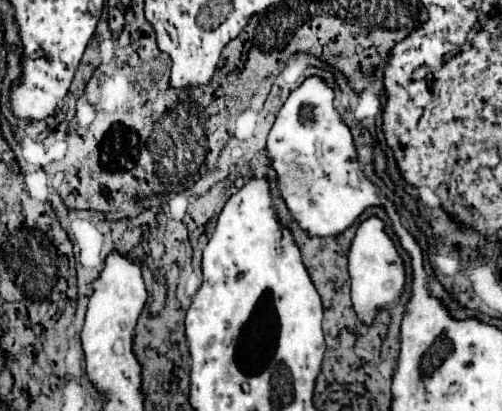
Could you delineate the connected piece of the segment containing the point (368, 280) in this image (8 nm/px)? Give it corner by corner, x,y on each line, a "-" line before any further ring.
372,216
360,224
360,228
356,230
356,238
350,246
348,262
350,262
348,270
352,278
354,310
362,318
362,322
372,322
380,306
384,304
392,306
400,298
404,286
404,266
398,256
398,248
384,232
384,222
380,218

